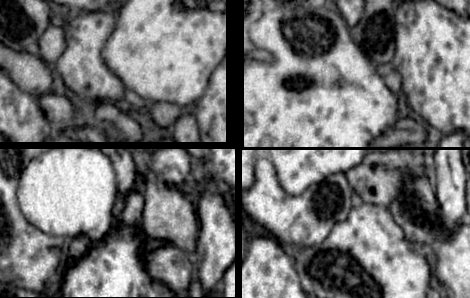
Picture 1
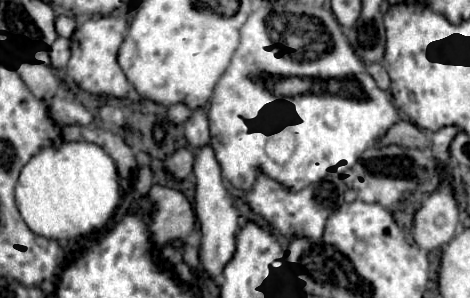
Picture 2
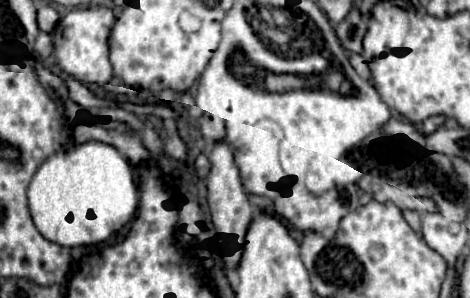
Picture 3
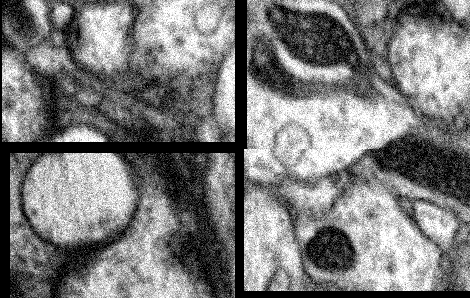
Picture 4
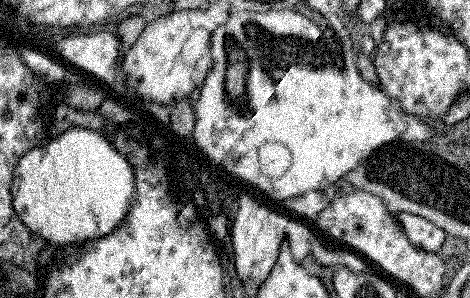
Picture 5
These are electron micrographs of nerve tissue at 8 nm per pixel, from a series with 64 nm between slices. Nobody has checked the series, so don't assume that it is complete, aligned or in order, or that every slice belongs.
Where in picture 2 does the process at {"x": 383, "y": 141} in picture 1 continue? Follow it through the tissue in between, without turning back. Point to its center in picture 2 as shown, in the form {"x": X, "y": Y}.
{"x": 407, "y": 135}

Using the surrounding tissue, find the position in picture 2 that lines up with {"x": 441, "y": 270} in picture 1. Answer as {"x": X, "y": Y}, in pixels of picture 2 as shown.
{"x": 435, "y": 269}

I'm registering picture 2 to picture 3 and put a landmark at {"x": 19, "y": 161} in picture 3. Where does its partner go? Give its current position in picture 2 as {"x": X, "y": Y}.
{"x": 4, "y": 156}

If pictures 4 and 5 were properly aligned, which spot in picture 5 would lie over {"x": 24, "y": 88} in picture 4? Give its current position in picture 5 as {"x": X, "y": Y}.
{"x": 21, "y": 95}

